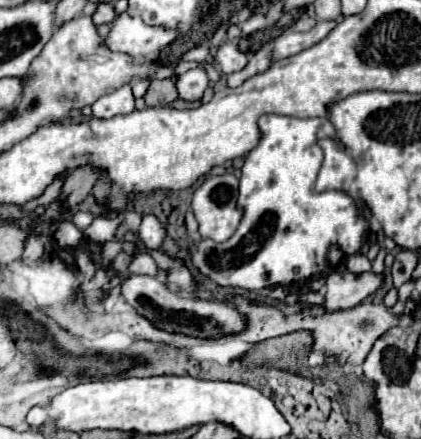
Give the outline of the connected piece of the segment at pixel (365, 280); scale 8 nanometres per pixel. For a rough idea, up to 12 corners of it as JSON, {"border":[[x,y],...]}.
{"border":[[332,272],[322,308],[350,310],[364,302],[382,276]]}

